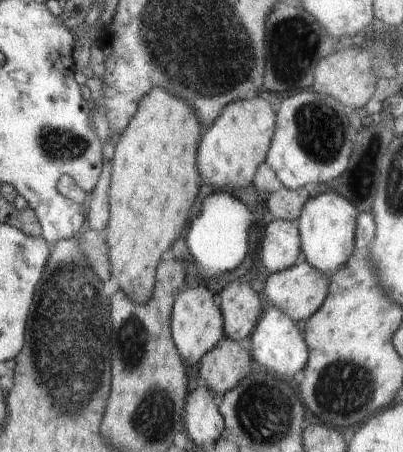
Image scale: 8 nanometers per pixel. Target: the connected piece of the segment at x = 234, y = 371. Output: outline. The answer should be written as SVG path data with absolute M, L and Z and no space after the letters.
M225 336L219 341L217 347L213 347L209 353L203 355L198 374L199 382L204 382L213 391L213 394L220 399L226 391L231 391L235 385L251 373L251 363L255 367L246 343L233 341L233 339Z

